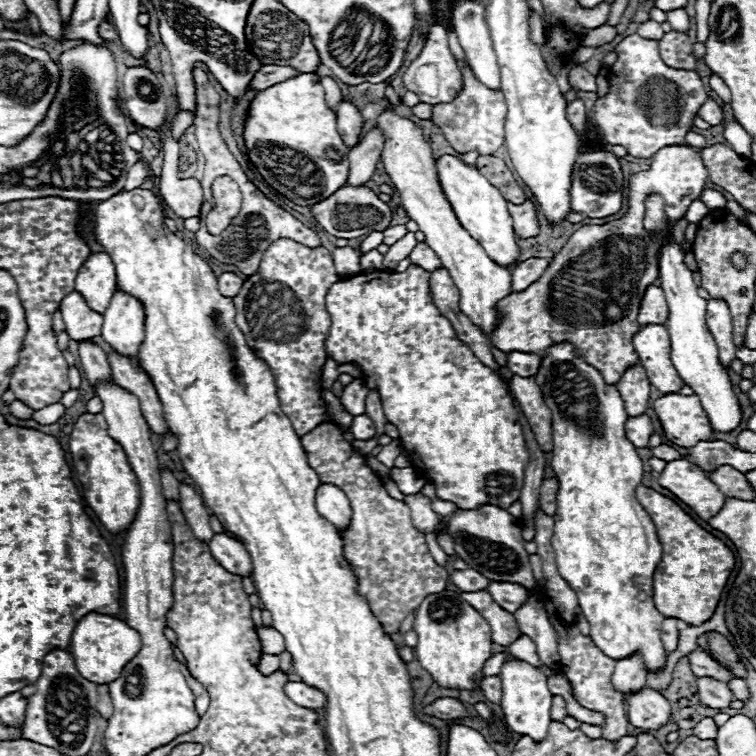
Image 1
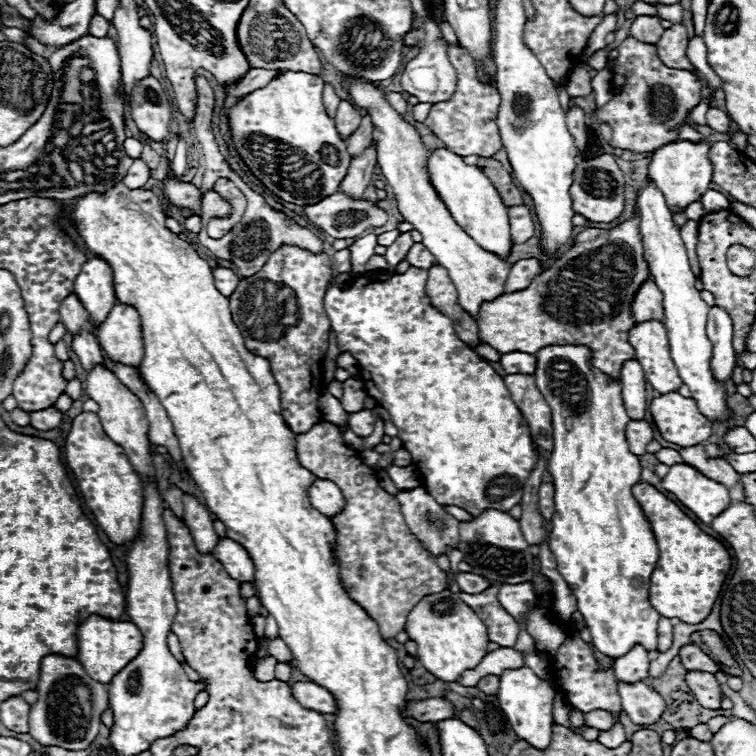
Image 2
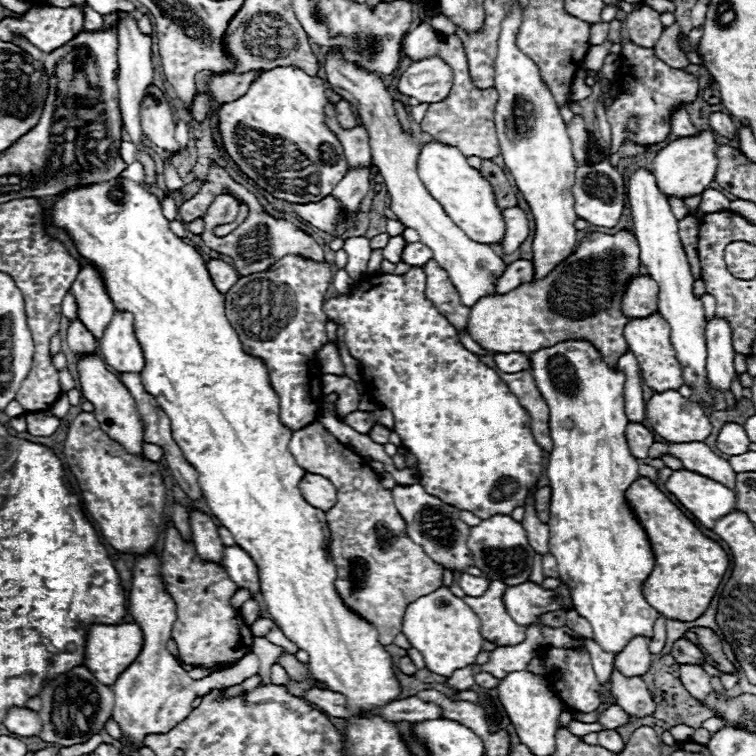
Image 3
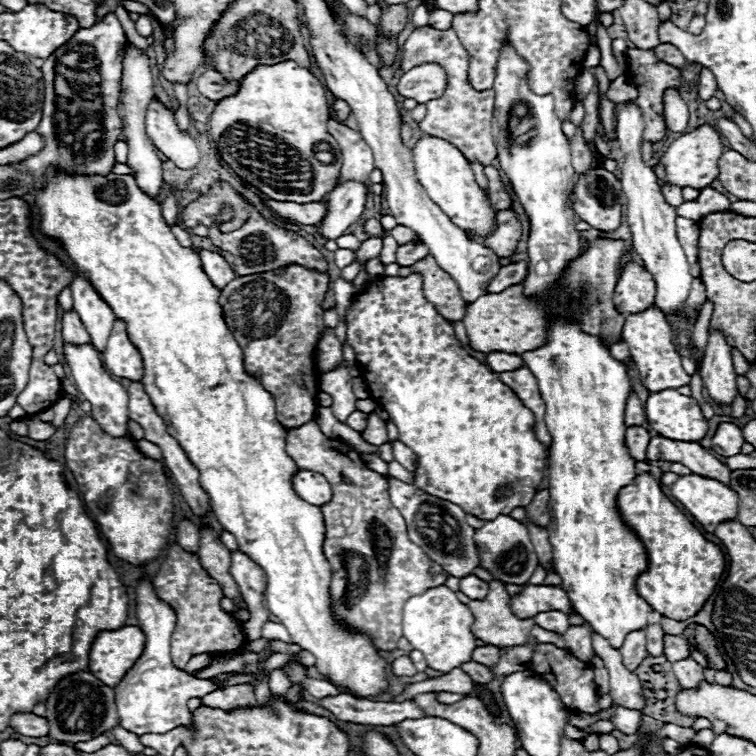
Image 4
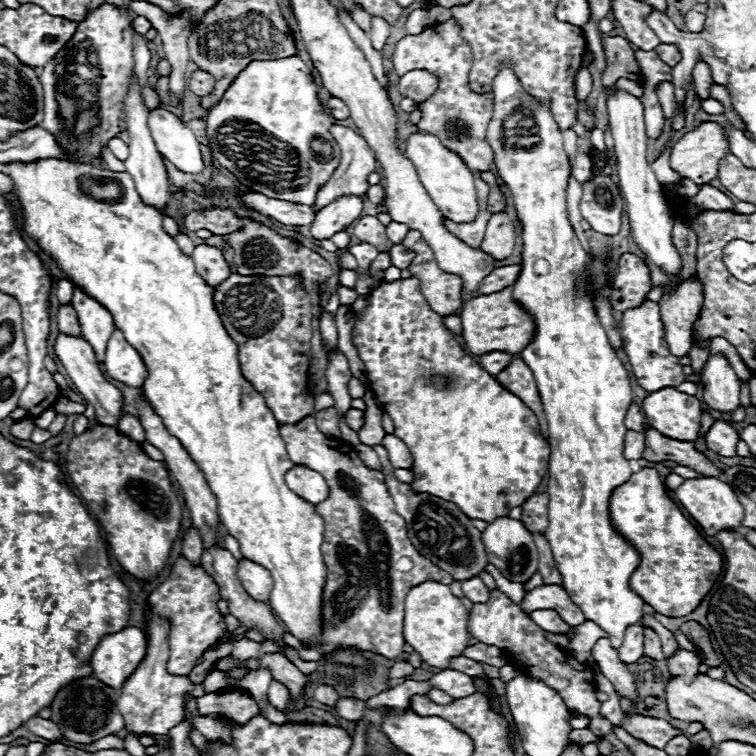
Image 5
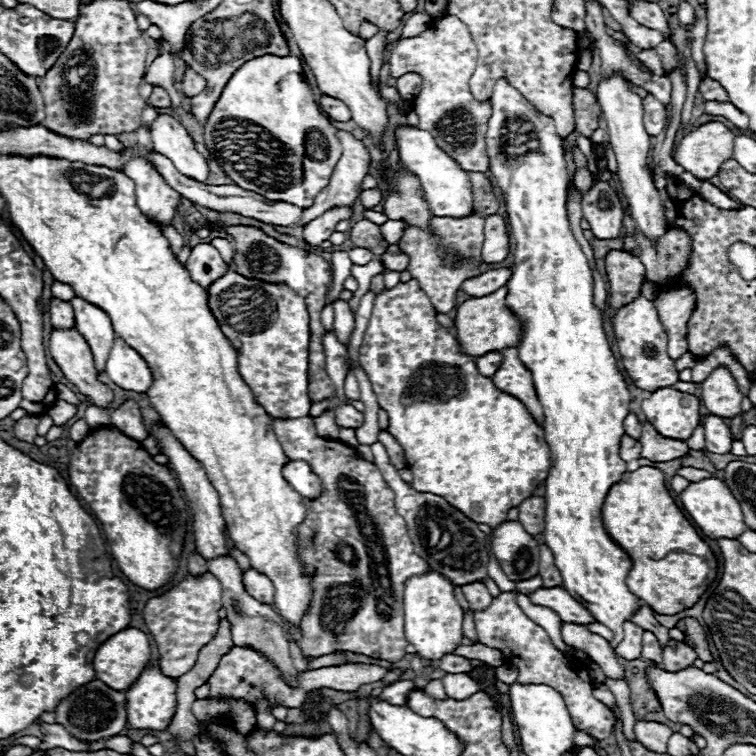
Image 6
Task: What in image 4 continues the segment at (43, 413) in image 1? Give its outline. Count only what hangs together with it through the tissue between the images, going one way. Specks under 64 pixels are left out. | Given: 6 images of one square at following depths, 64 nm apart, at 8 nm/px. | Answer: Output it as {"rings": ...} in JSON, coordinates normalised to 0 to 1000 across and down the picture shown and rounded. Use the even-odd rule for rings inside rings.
{"rings":[[[37,550],[37,577],[42,582],[63,582],[71,574],[71,566],[66,558],[53,558],[48,550]]]}

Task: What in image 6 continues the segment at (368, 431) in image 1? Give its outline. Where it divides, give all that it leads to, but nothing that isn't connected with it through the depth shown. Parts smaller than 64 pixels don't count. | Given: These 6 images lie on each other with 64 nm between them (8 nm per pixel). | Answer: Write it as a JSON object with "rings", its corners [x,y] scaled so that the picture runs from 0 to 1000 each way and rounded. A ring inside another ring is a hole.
{"rings":[[[452,534],[442,542],[442,550],[444,550],[444,561],[450,566],[474,566],[479,558],[481,558],[481,550],[479,545],[474,545],[466,534]]]}

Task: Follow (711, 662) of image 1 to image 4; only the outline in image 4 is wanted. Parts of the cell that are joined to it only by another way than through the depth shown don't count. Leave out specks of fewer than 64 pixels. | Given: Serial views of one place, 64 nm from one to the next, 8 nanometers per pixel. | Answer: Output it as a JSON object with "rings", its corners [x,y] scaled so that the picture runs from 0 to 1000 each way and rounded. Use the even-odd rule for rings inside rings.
{"rings":[[[878,839],[878,868],[884,868],[886,876],[902,873],[902,870],[913,868],[913,854],[902,841]]]}

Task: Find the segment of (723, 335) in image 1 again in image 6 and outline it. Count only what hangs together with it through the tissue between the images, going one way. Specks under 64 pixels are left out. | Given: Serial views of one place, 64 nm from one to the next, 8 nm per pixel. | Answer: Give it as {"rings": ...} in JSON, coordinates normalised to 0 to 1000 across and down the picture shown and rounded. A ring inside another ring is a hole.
{"rings":[[[947,487],[931,505],[929,505],[929,532],[937,545],[952,553],[971,553],[981,548],[979,532],[981,521],[966,492],[960,487]]]}

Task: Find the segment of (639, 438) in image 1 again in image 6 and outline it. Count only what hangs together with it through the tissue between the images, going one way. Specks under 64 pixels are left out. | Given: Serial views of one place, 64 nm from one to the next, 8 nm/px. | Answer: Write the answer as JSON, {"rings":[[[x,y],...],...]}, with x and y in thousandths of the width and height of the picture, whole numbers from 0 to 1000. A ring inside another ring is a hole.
{"rings":[[[831,574],[823,577],[820,582],[820,606],[825,611],[836,611],[836,608],[844,608],[847,606],[847,595],[849,595],[849,587],[839,579],[833,579]]]}

